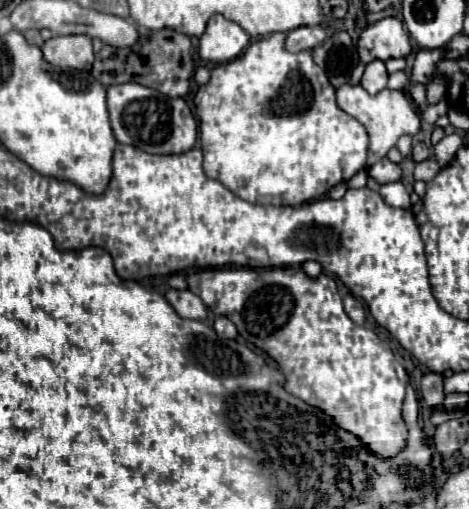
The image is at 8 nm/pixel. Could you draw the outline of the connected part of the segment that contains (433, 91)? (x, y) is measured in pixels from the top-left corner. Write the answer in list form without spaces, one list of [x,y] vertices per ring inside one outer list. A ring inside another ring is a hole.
[[[437,75],[429,85],[427,85],[427,103],[437,103],[445,97],[447,93],[447,83],[449,79],[443,75]]]

